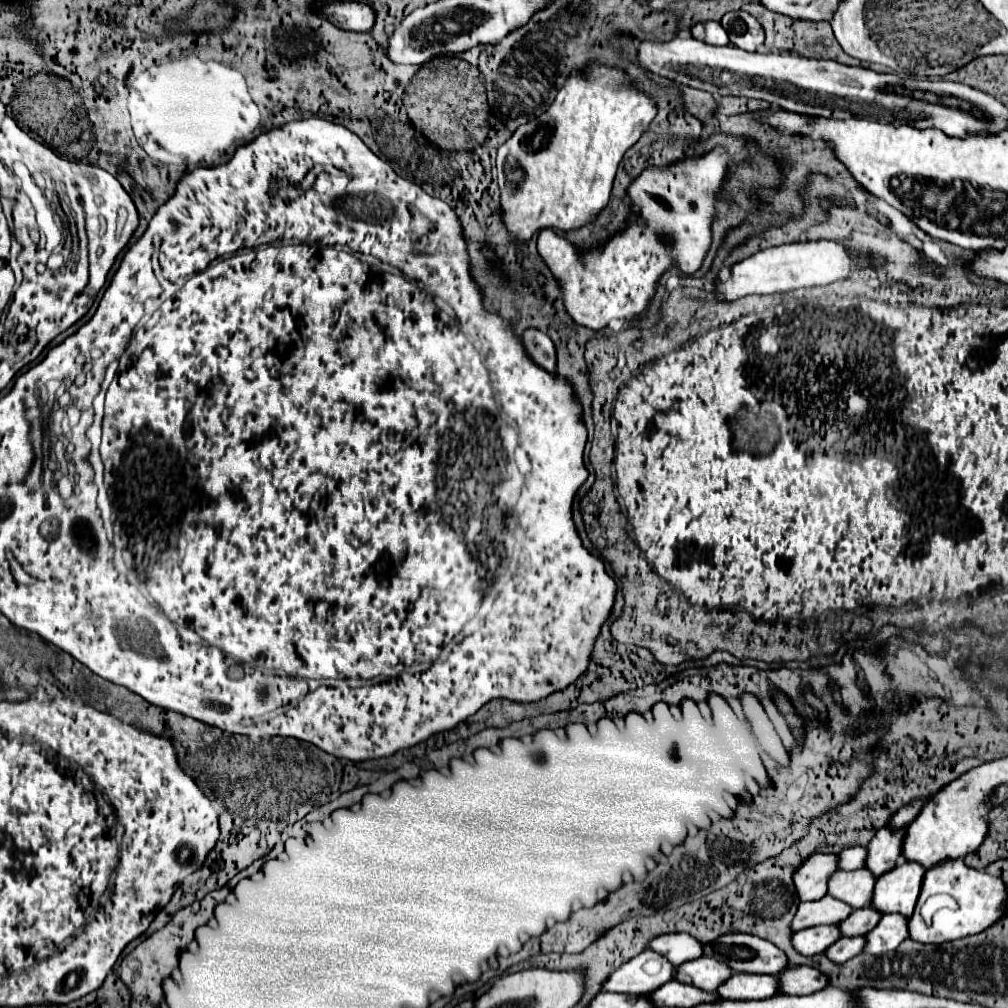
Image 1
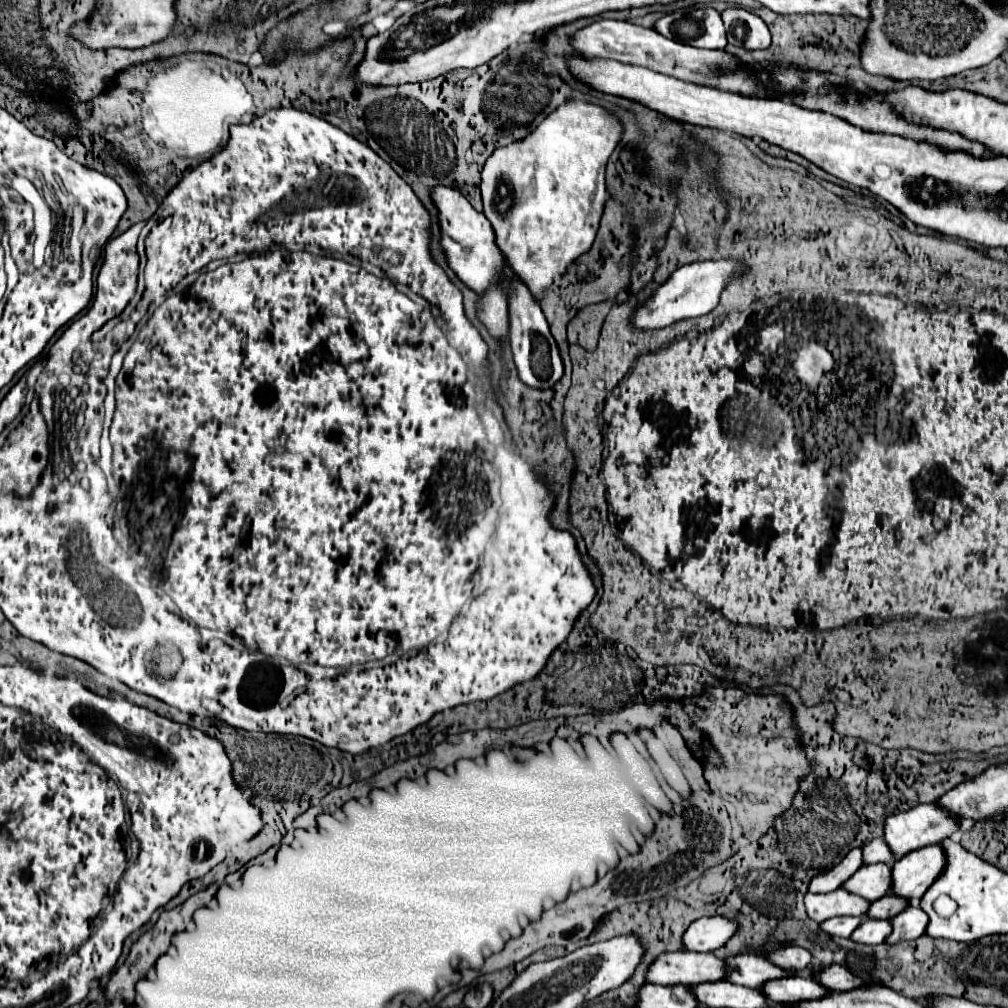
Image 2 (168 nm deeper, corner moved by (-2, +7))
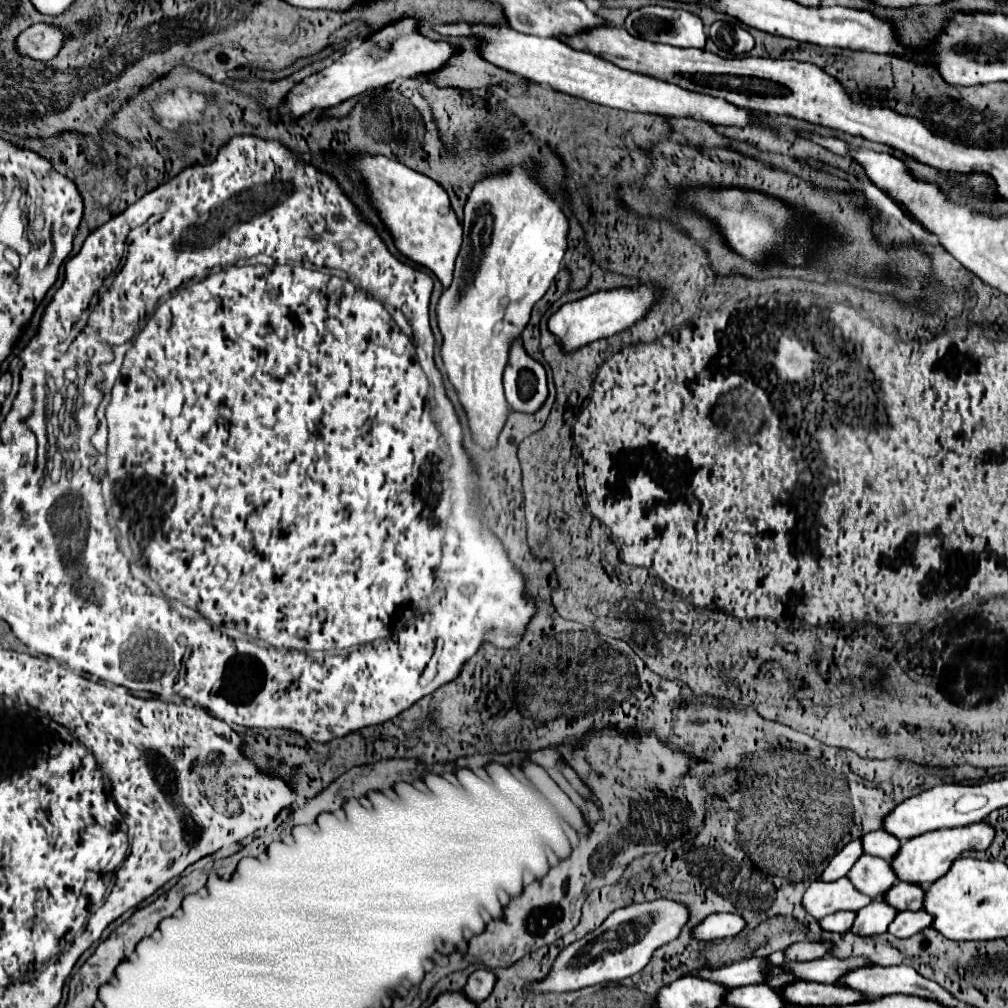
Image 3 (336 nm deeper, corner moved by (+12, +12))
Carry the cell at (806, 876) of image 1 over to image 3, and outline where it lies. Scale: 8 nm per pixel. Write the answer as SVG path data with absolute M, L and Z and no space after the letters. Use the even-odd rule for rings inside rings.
M862 839L850 841L850 843L830 861L830 865L826 867L826 871L822 873L820 879L824 879L824 881L836 881L836 879L840 879L840 877L846 877L848 871L854 867L854 863L858 861L858 857L860 857L862 853L864 853L864 849L862 849Z

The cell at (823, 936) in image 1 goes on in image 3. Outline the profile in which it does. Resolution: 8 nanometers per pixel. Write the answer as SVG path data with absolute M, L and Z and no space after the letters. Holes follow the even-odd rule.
M838 911L838 913L832 913L824 919L820 919L820 925L824 931L838 931L838 933L846 933L852 929L852 923L854 923L854 917L856 913L854 911Z

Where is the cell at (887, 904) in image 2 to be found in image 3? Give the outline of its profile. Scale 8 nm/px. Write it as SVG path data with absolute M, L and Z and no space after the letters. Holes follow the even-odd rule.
M898 881L884 897L886 901L896 907L898 911L904 911L904 909L910 909L910 911L920 911L922 909L922 903L924 903L924 887L920 885L914 885L914 883L904 883L904 881Z

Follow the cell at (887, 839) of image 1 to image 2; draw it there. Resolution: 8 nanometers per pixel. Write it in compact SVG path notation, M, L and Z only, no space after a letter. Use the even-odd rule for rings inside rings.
M918 804L906 812L898 812L898 814L890 814L890 818L886 818L886 826L884 826L884 840L890 848L890 852L896 858L902 858L904 854L930 846L930 844L938 844L942 838L952 836L956 830L960 830L960 822L952 816L942 812L942 808L938 808L938 804Z

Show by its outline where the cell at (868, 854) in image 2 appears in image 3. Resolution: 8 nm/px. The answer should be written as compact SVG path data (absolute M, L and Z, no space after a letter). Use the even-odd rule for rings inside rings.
M884 829L864 835L862 841L864 841L864 851L868 855L876 855L876 857L882 857L882 859L888 859L888 861L894 859L896 853L900 851L900 841Z

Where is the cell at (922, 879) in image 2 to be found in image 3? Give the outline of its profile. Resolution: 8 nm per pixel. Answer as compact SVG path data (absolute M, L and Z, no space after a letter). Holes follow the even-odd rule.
M986 821L972 823L966 827L956 827L956 829L938 829L938 831L928 831L924 835L918 835L906 843L902 843L898 857L892 859L892 869L898 875L900 881L912 881L914 885L932 885L940 877L944 877L952 863L964 853L964 851L984 851L992 845L994 841L994 827Z

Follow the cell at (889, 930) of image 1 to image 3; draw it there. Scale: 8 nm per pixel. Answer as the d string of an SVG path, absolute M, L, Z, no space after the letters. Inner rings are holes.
M900 911L890 925L890 933L894 937L912 937L914 933L932 925L932 915L922 911Z

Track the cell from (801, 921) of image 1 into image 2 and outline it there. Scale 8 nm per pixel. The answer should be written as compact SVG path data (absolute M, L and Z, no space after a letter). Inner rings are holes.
M842 888L828 894L806 894L804 896L806 912L814 922L824 922L834 916L864 916L870 906L868 900L850 894Z

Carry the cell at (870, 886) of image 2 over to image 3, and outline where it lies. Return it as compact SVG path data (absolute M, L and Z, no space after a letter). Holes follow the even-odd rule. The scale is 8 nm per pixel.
M874 855L860 857L860 861L852 867L852 873L848 873L848 879L856 885L856 889L872 899L884 895L898 881L890 863Z

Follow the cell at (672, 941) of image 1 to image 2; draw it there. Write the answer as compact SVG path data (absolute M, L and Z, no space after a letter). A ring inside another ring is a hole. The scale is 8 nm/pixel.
M722 916L700 918L688 926L682 936L682 946L690 952L712 952L726 944L726 940L736 932L738 924Z

